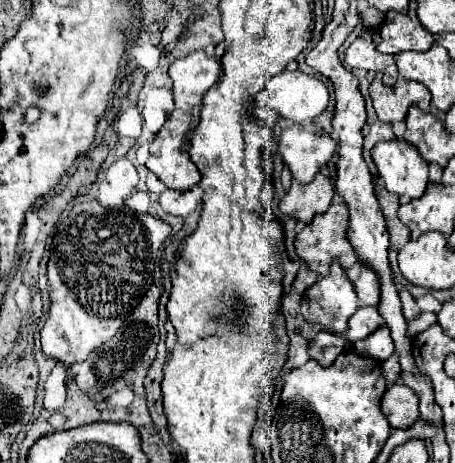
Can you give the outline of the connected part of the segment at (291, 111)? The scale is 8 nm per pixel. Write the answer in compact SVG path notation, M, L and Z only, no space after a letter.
M283 70L277 76L269 78L267 86L255 98L255 106L269 106L279 116L283 116L283 119L287 118L285 119L285 128L288 128L291 124L315 124L313 118L327 108L327 102L329 102L327 86L319 78L315 78L311 74L305 74L301 70L295 70L295 72Z

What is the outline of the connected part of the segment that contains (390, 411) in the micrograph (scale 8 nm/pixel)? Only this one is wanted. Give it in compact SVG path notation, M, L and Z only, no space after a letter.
M393 384L387 388L381 410L393 428L409 428L419 420L419 398L405 384Z

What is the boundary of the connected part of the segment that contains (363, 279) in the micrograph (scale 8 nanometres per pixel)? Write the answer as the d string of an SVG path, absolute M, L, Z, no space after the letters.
M361 268L361 276L355 282L355 292L365 306L377 306L380 301L380 282L377 282L375 272L369 272L369 268Z

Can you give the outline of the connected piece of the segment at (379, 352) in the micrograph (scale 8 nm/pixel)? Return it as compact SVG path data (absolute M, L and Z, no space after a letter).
M381 326L373 334L369 334L367 338L355 340L351 344L359 356L371 356L371 358L377 358L379 362L387 360L395 352L395 346L393 346L393 340L387 332L387 326Z

